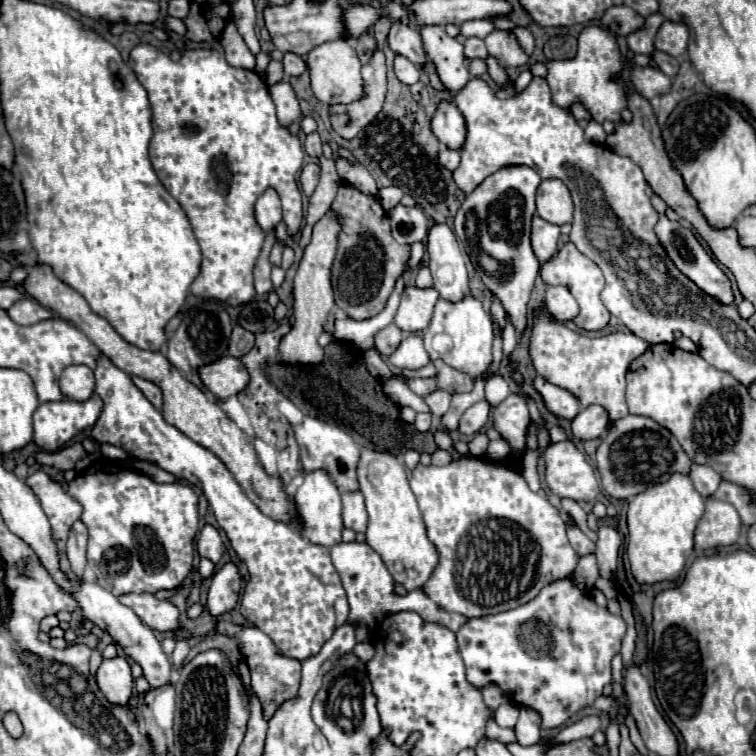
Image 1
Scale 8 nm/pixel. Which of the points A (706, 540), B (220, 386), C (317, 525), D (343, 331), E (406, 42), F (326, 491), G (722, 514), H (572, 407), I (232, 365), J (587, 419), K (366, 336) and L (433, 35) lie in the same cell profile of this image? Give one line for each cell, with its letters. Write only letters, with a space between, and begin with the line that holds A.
A G
B I
C F
D K
E
H
J
L

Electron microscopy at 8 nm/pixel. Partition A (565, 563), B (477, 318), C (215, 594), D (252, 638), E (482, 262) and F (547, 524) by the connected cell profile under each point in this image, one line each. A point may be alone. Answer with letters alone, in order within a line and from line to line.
A F
B
C
D
E

